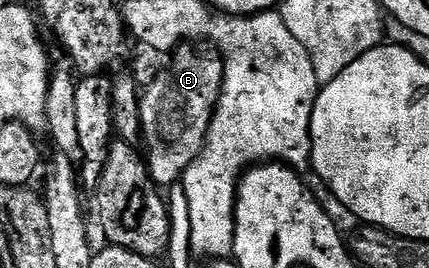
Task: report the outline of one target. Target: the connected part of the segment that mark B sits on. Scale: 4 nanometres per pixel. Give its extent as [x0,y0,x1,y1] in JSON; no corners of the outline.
[139,42,223,186]

